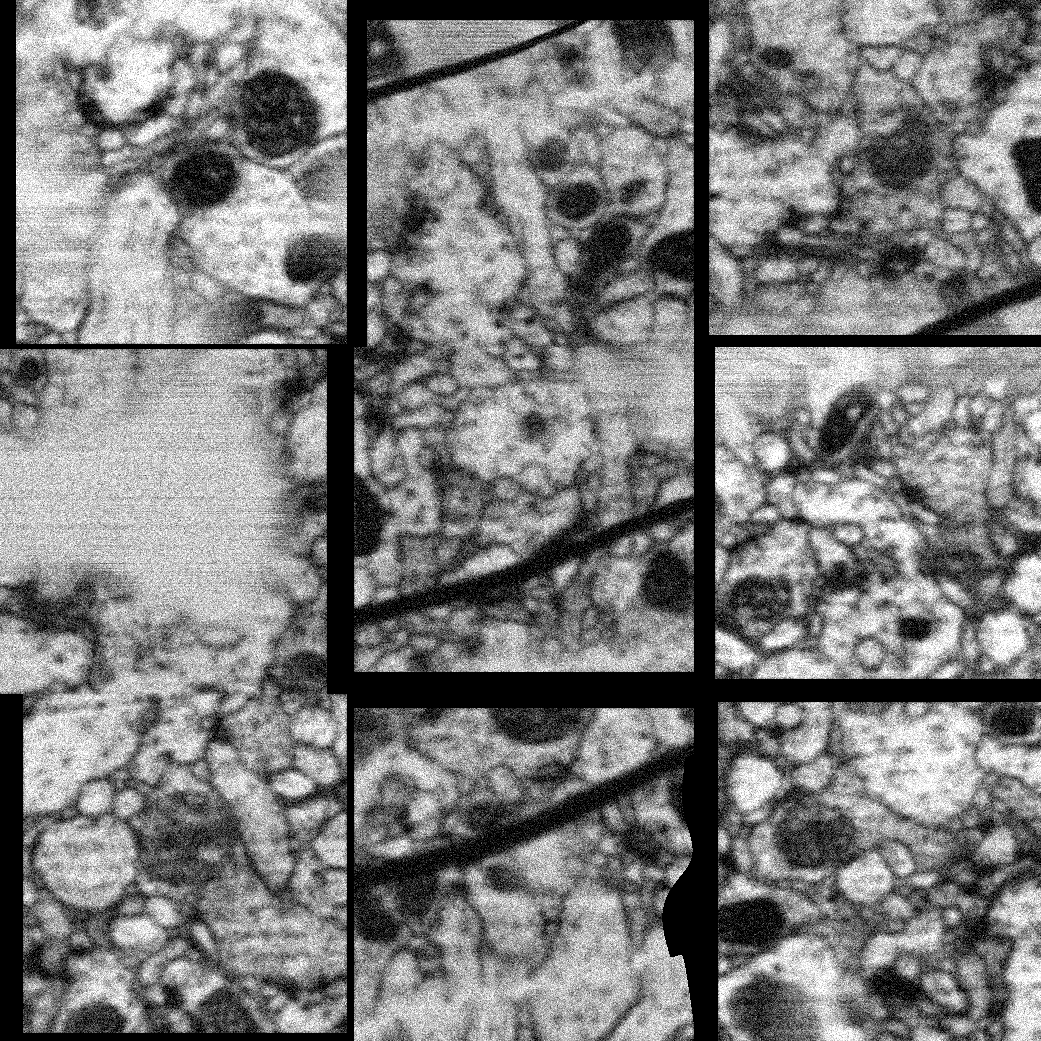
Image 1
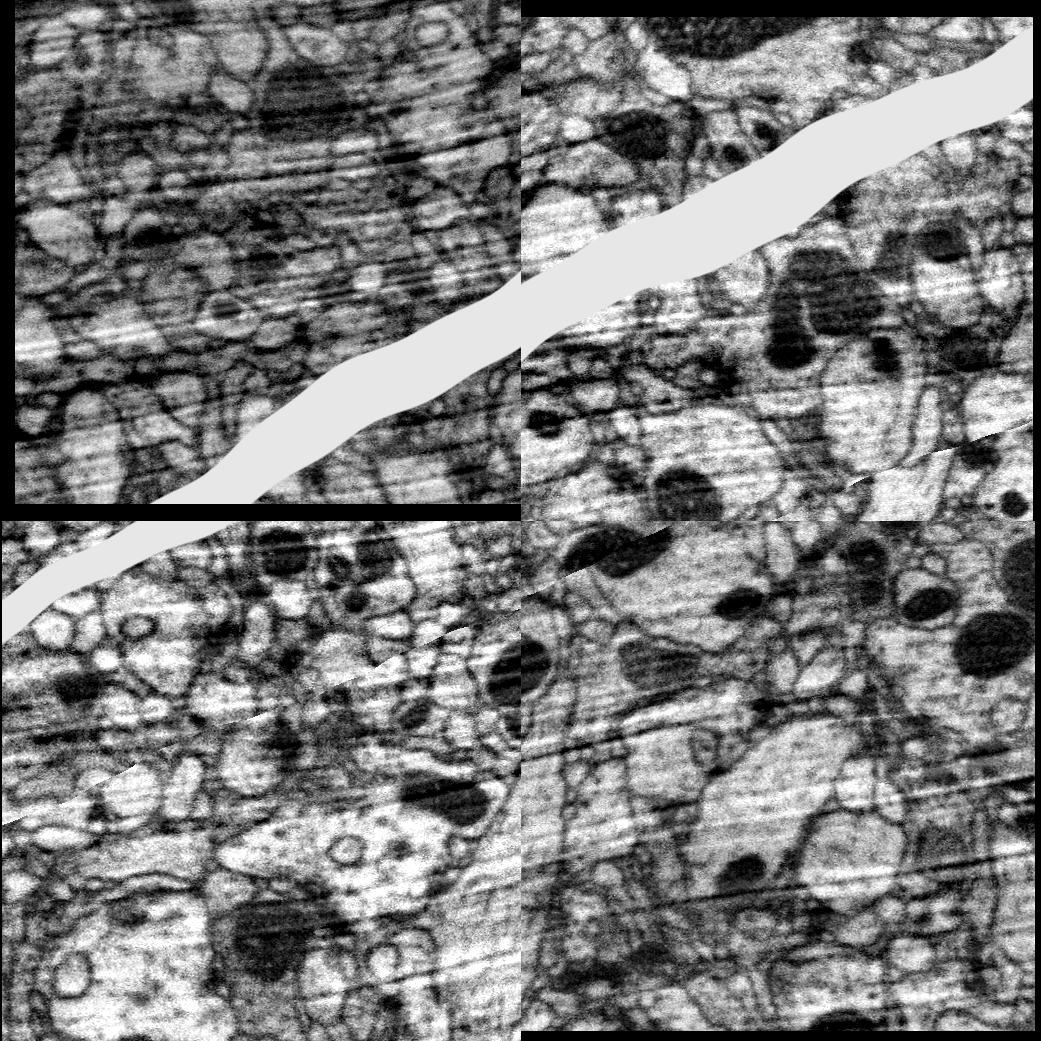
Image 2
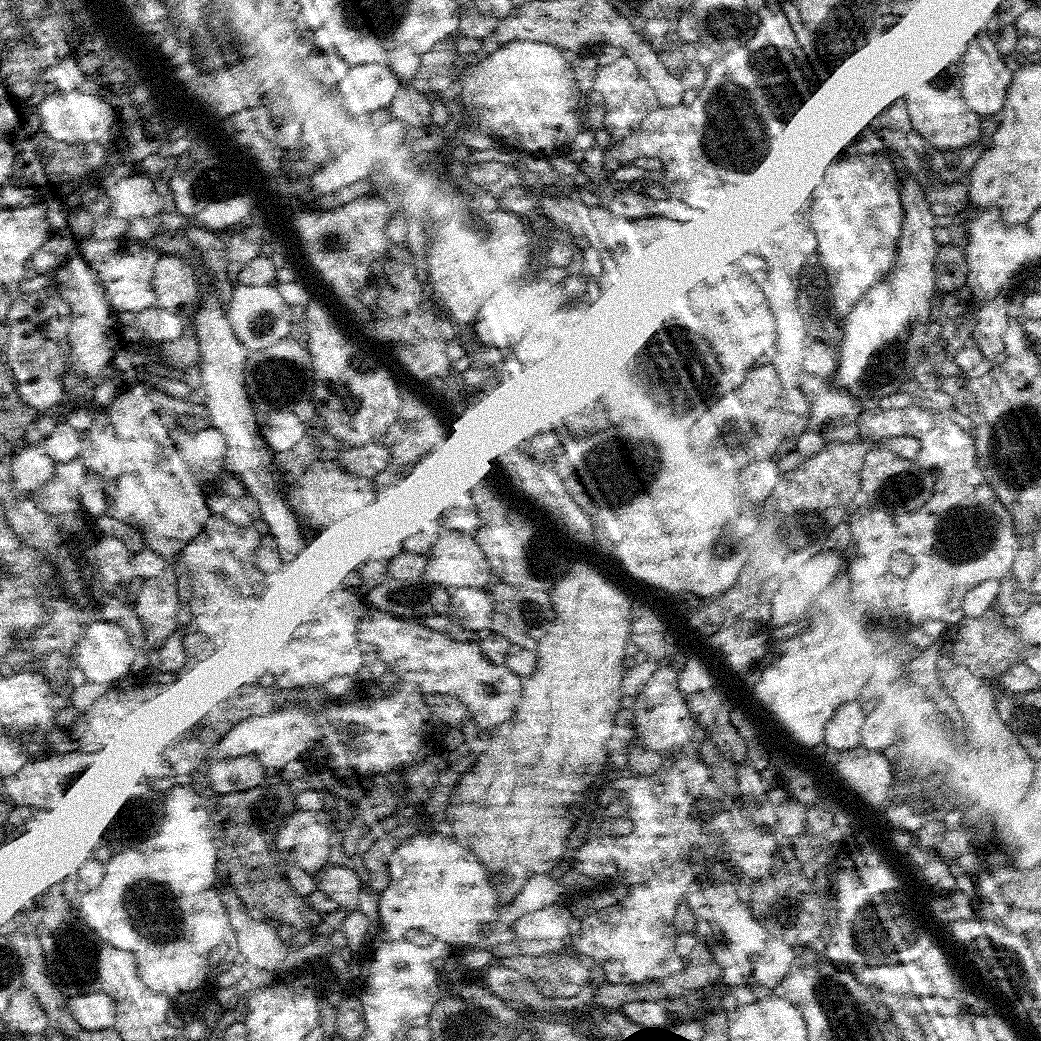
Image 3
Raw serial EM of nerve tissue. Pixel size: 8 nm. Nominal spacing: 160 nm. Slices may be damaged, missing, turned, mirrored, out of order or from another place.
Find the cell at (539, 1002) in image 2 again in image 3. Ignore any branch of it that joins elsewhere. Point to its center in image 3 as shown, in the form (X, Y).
(552, 924)

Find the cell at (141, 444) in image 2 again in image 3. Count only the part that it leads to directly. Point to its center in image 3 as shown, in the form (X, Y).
(127, 266)

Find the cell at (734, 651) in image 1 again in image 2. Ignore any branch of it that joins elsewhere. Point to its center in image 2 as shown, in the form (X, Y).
(783, 672)

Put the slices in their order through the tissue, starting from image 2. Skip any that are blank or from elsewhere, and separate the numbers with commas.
2, 3, 1

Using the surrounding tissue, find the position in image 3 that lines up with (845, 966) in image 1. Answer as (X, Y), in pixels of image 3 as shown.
(223, 854)

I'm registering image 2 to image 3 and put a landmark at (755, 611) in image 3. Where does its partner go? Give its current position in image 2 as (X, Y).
(758, 672)

